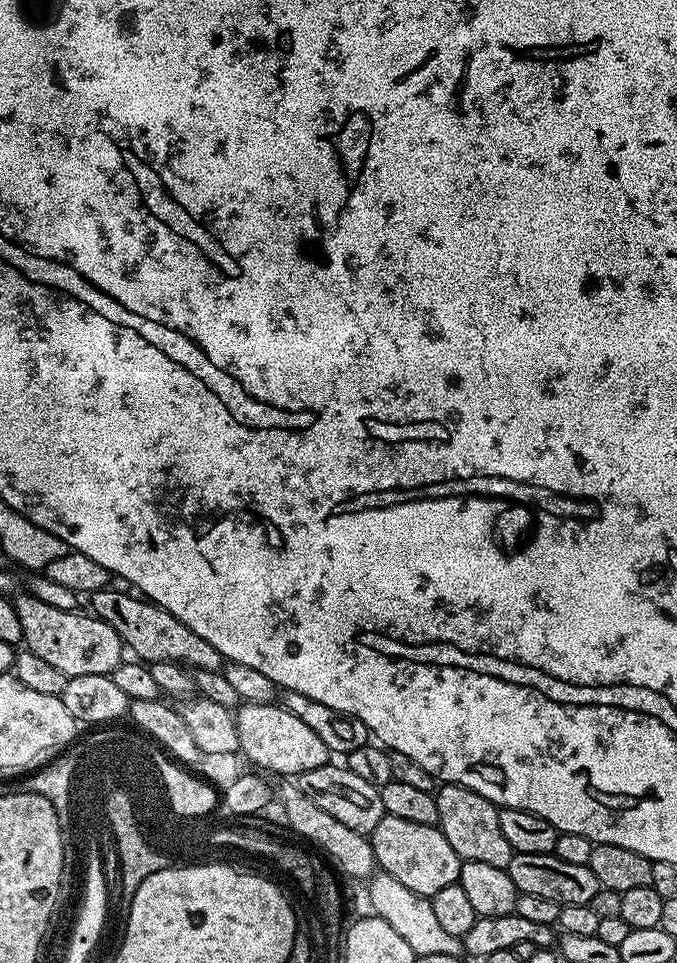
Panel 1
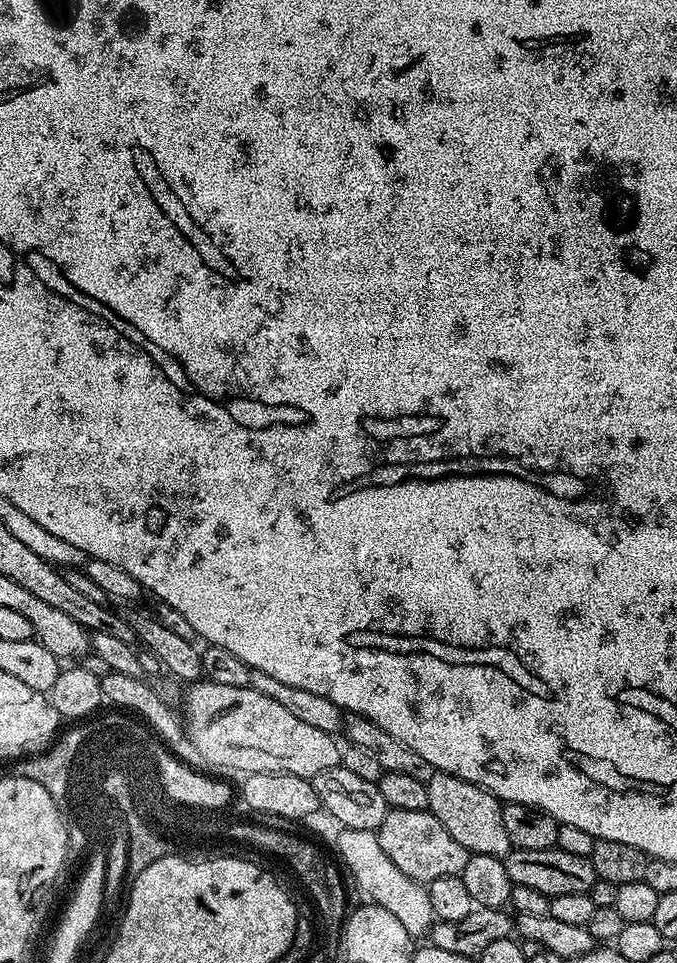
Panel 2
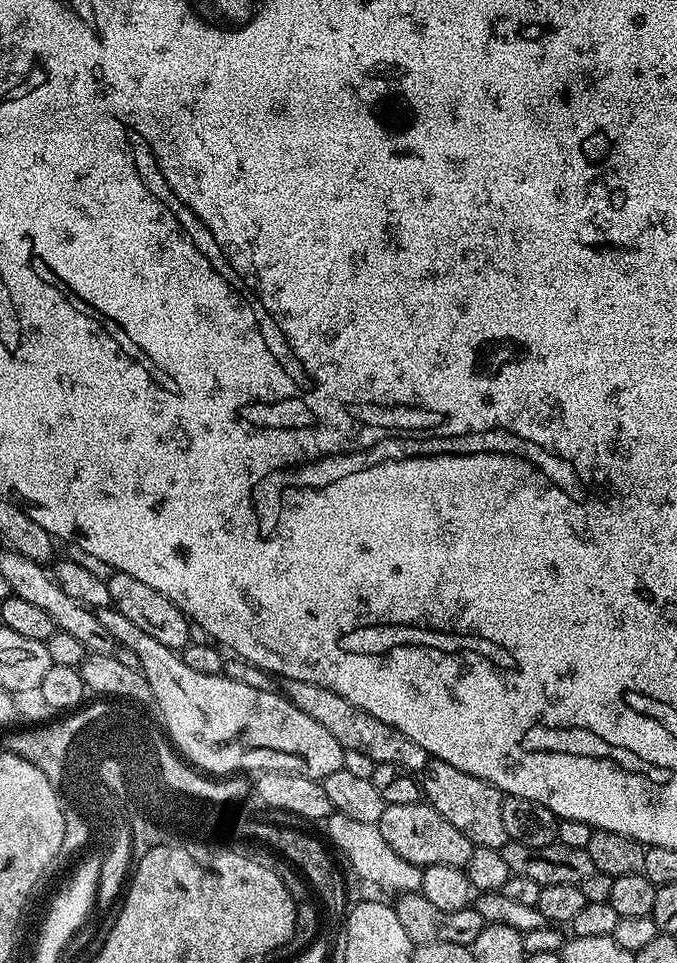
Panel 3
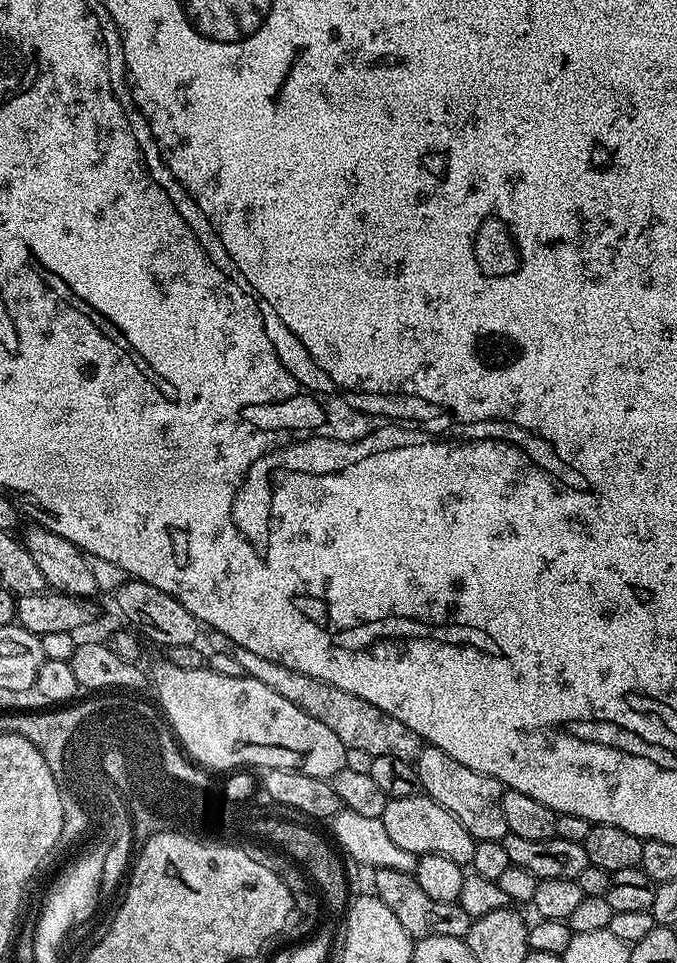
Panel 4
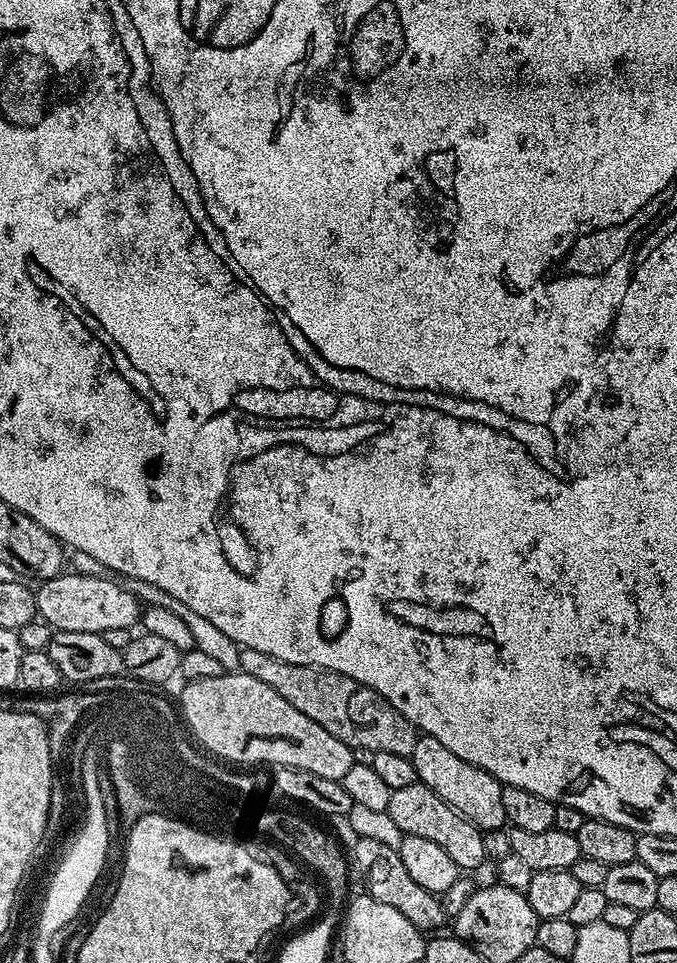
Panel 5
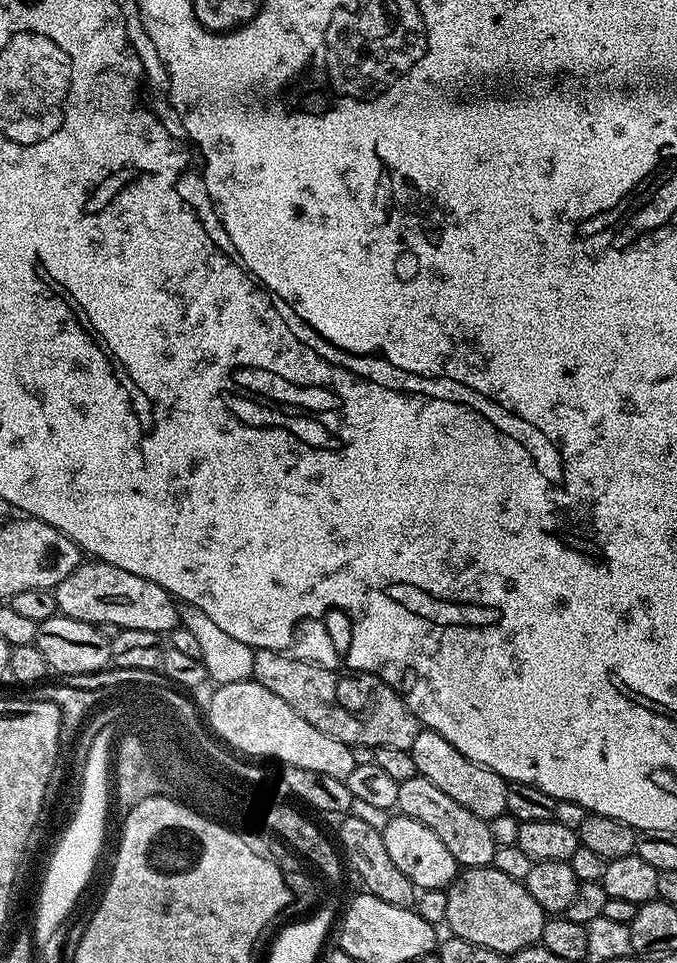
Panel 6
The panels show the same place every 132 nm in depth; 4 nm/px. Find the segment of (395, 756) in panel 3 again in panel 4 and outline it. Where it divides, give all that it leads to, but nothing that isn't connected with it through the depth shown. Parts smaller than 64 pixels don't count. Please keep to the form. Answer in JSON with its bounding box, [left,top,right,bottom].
[208,631,422,762]

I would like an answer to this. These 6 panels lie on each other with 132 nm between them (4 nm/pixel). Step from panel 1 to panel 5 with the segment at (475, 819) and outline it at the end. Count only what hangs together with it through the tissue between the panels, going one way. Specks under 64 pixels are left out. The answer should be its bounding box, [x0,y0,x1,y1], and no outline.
[410,735,508,832]

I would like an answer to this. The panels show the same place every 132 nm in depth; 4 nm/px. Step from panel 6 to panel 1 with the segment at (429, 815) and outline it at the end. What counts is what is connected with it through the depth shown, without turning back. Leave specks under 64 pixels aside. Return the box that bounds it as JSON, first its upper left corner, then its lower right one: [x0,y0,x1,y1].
[370,814,461,898]

